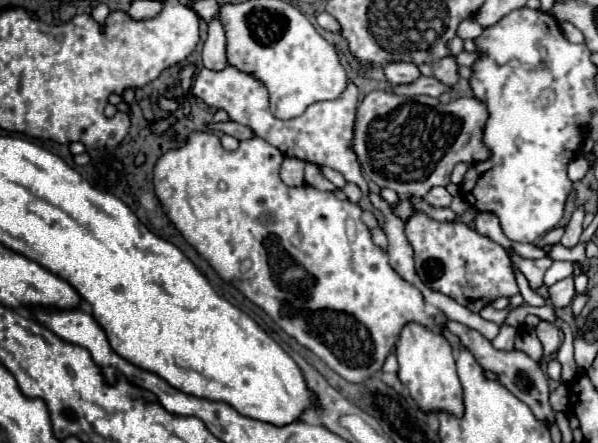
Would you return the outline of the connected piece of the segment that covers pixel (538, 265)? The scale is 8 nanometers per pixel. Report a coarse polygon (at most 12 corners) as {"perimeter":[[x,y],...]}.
{"perimeter":[[509,250],[509,256],[527,276],[533,290],[543,286],[543,276],[553,264],[549,256],[523,260]]}

